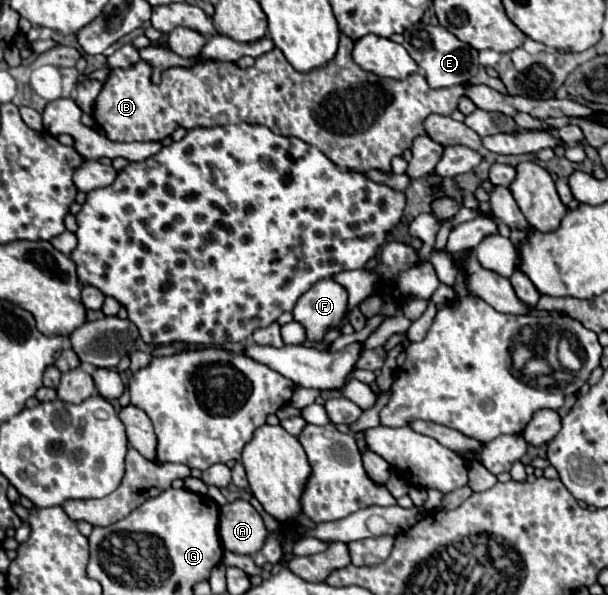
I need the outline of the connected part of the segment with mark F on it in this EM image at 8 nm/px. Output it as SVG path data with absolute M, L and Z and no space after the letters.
M333 278L319 280L293 308L293 318L305 328L309 342L319 342L347 316L347 290Z

